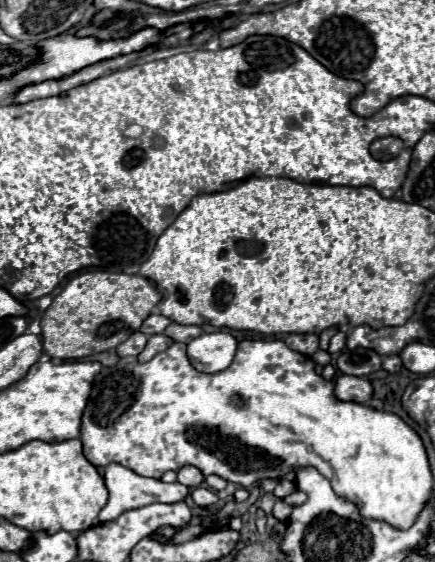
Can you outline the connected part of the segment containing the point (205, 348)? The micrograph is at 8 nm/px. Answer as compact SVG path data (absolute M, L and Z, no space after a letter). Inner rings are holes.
M228 332L200 334L188 344L188 360L198 372L222 372L232 364L234 354L236 338Z

